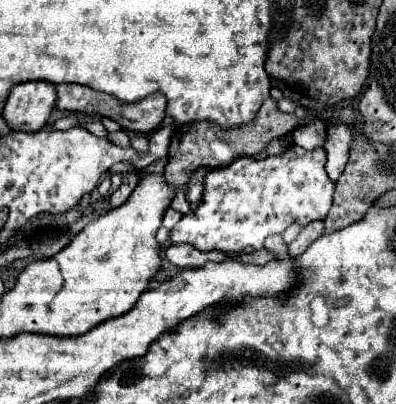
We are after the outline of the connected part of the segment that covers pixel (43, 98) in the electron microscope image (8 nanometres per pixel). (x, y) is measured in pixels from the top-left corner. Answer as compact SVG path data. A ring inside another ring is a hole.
M21 82L11 88L3 108L3 118L13 130L41 130L57 102L55 86L49 82Z

